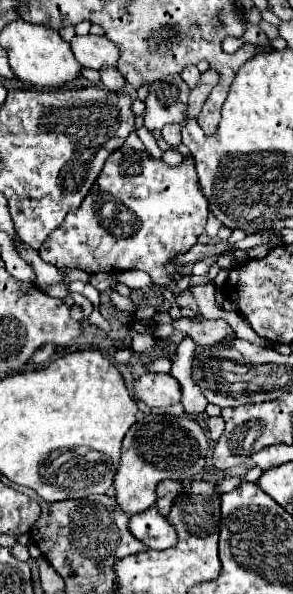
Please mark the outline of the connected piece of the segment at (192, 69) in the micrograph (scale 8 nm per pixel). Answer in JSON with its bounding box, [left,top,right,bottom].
[180,65,200,89]

